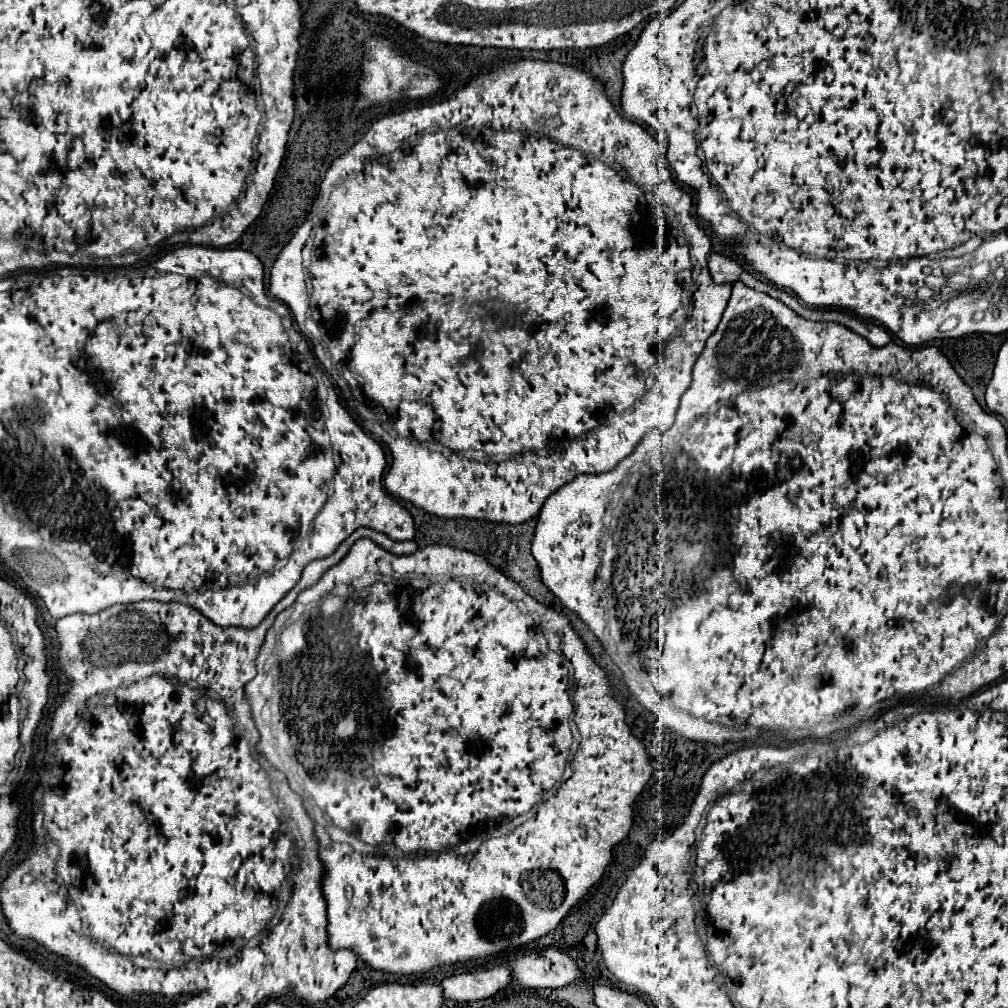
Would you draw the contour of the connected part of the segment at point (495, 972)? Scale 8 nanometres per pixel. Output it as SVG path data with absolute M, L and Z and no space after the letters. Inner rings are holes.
M489 967L471 973L455 973L441 981L443 997L453 1001L477 1001L503 989L511 983L511 971L507 967Z

